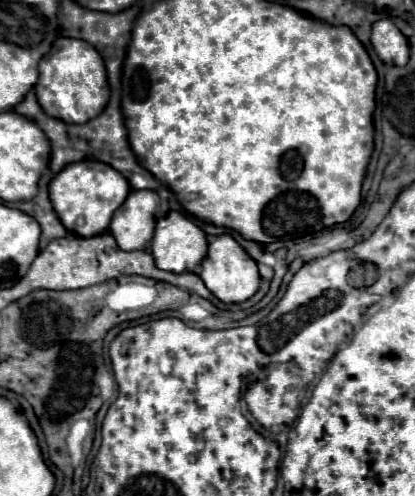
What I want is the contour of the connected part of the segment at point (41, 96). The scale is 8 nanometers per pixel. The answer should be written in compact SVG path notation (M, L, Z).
M57 38L53 50L39 62L39 82L35 86L35 94L47 116L59 118L65 124L89 122L109 100L107 72L101 54L83 40Z

